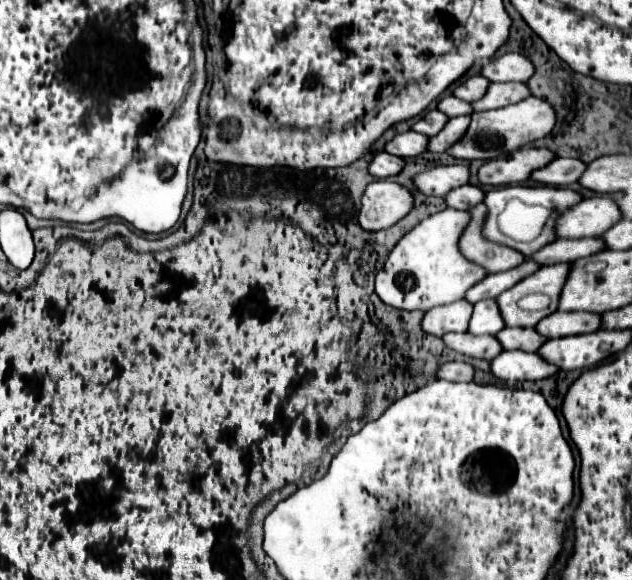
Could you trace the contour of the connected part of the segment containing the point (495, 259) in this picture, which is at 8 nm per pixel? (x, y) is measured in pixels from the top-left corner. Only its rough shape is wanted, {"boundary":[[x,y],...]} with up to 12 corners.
{"boundary":[[485,204],[469,210],[459,238],[467,260],[487,274],[511,270],[525,260],[507,246],[481,236]]}

